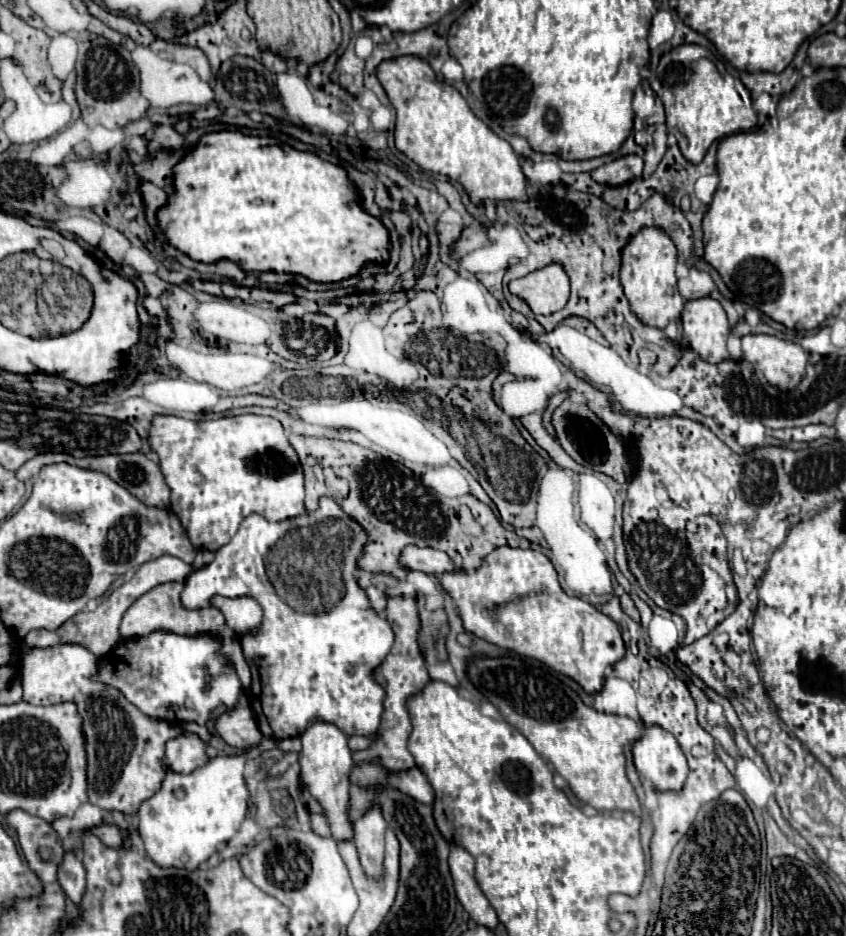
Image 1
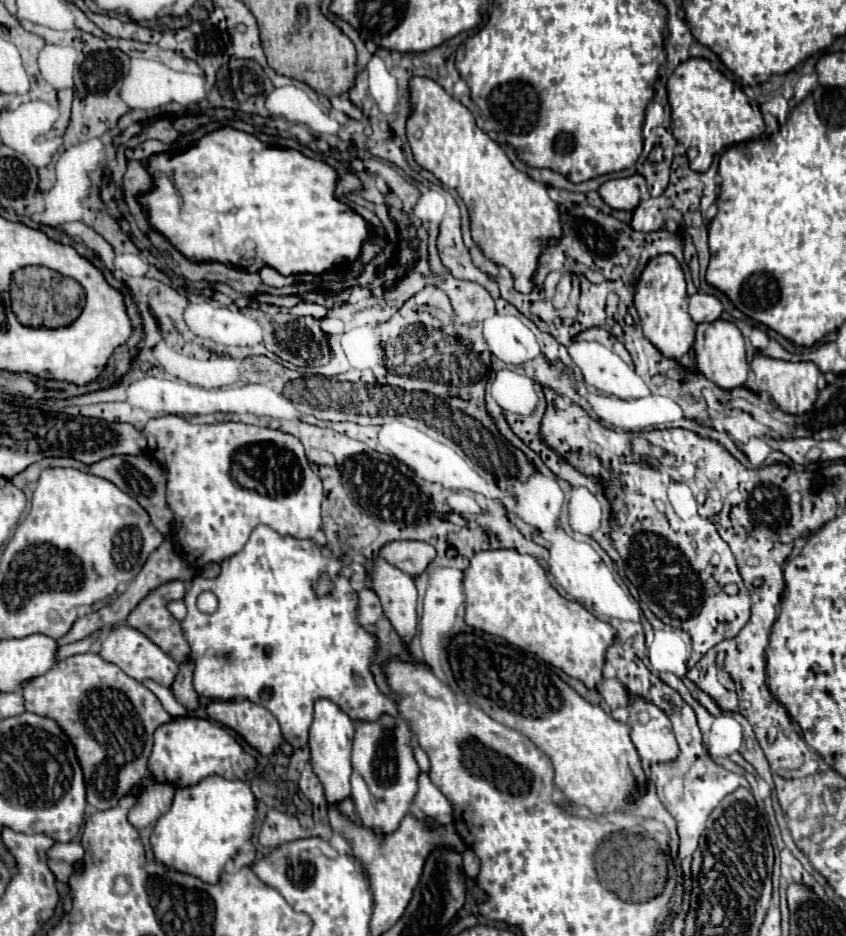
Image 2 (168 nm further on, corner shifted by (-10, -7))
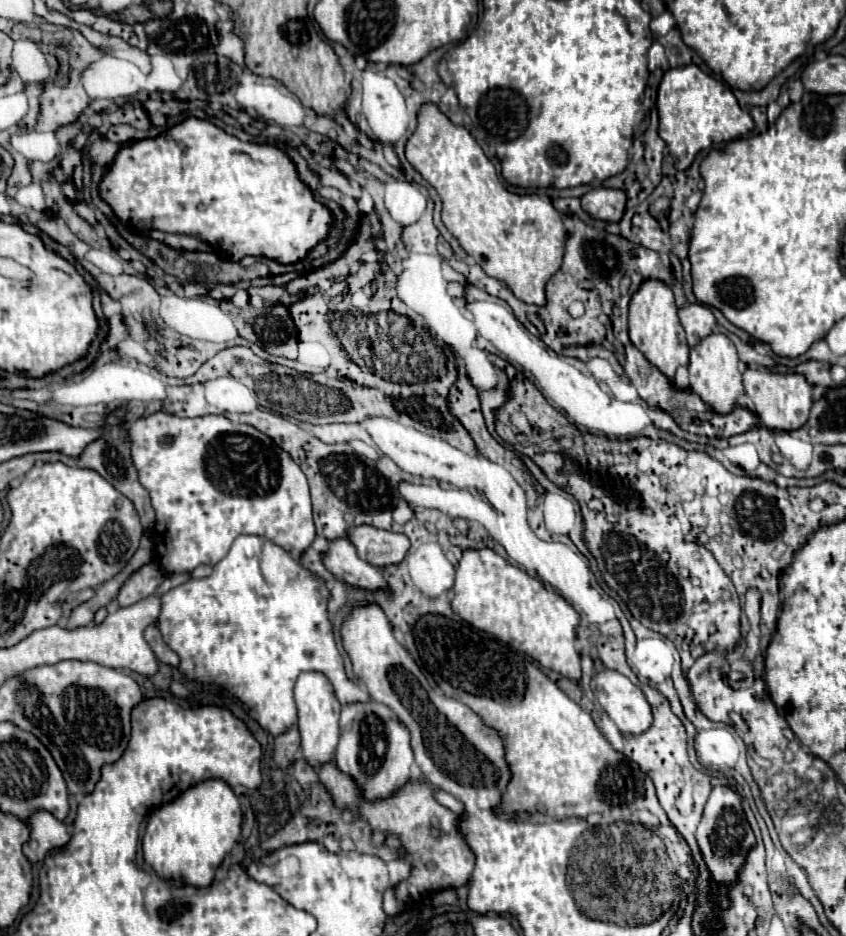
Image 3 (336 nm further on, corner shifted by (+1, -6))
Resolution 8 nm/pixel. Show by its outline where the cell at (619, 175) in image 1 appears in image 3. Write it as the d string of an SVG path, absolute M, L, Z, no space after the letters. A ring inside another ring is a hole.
M593 189L587 195L581 197L581 207L587 211L593 219L617 223L623 217L625 211L625 193L621 189Z

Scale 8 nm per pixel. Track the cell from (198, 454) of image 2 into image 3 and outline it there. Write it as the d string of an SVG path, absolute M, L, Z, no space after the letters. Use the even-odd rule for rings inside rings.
M159 411L137 419L129 427L129 435L131 459L139 473L139 483L149 491L155 509L155 553L165 573L191 573L201 563L219 563L229 553L237 535L267 537L293 557L299 557L313 543L315 525L305 473L289 453L255 427L231 423L223 415L191 419Z

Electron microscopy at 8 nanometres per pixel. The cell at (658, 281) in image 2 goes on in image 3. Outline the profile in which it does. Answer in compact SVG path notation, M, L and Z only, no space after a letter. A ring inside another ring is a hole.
M645 281L629 303L629 337L631 343L657 367L669 381L675 379L675 371L681 365L689 365L689 345L679 325L677 305L671 289L661 281Z

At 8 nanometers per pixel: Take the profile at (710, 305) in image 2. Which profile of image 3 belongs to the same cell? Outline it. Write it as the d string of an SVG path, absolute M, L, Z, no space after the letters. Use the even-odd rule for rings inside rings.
M701 303L681 307L679 319L681 319L681 325L685 327L689 347L695 347L703 337L711 335L715 329L715 317L713 317L711 309Z

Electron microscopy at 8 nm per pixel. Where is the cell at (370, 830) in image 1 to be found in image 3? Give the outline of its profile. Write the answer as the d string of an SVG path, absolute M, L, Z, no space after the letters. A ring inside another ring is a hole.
M377 701L347 703L341 707L339 729L341 737L335 751L335 763L363 787L367 799L389 797L411 779L413 751L409 745L409 731L387 705Z

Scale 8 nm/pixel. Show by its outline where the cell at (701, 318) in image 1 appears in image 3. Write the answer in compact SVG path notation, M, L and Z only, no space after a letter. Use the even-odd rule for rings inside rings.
M711 333L697 347L691 349L689 381L691 381L691 391L697 393L703 399L703 403L711 407L715 413L731 413L731 409L737 407L739 397L743 395L743 383L741 383L737 351L725 335Z

